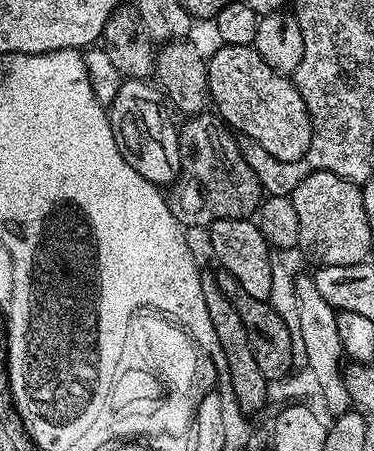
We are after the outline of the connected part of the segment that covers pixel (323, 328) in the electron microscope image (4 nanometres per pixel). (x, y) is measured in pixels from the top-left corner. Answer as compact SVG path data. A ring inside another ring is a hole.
M301 274L295 276L295 295L297 295L297 309L299 311L297 332L299 342L303 344L303 350L307 358L307 368L316 376L319 386L323 390L325 402L330 415L337 417L352 409L352 400L347 391L343 373L344 350L342 340L339 339L338 313L333 306L327 304L327 300L319 293L312 275Z

